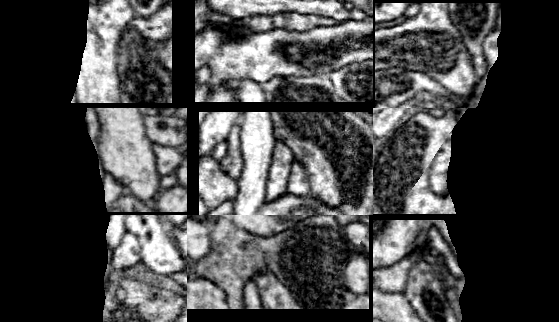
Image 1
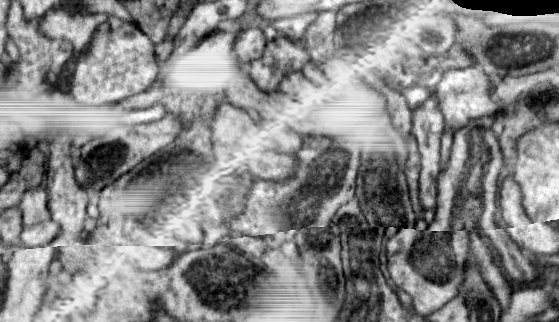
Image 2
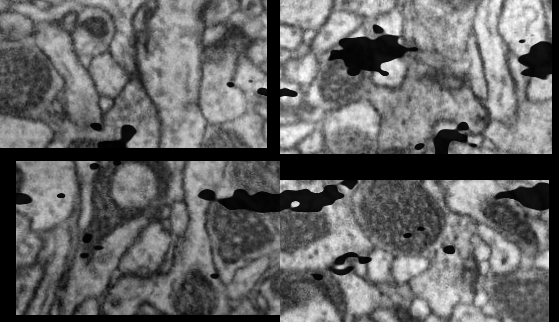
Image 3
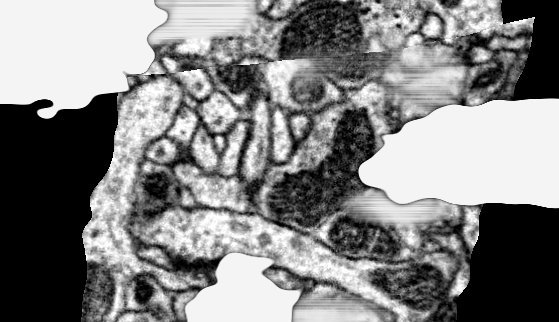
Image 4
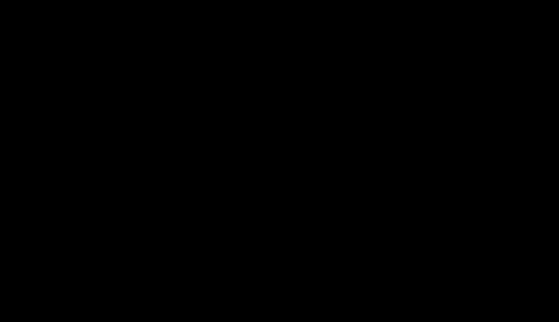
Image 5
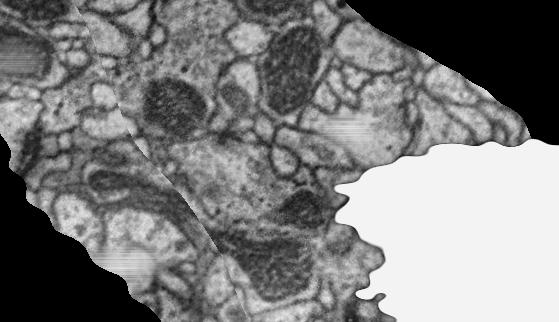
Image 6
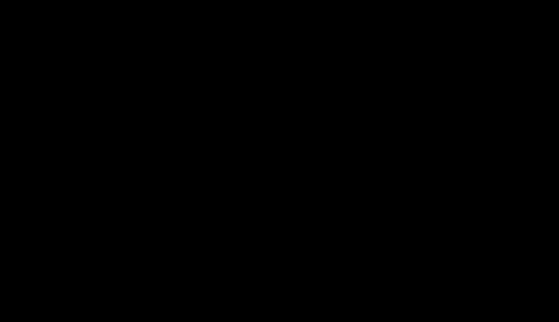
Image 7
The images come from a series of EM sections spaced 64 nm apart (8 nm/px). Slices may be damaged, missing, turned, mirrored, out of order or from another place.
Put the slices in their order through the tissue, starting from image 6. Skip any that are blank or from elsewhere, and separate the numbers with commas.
6, 3, 4, 1, 2

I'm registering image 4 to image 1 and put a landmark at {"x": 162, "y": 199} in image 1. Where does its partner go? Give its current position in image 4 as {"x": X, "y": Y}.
{"x": 184, "y": 84}

